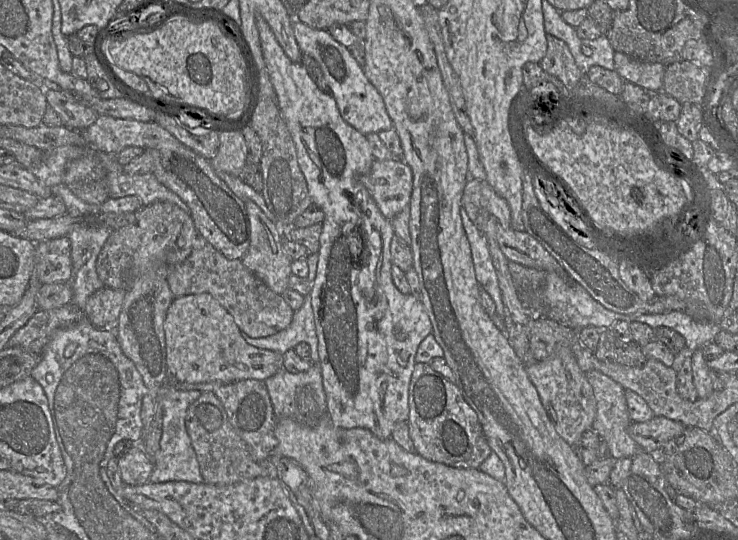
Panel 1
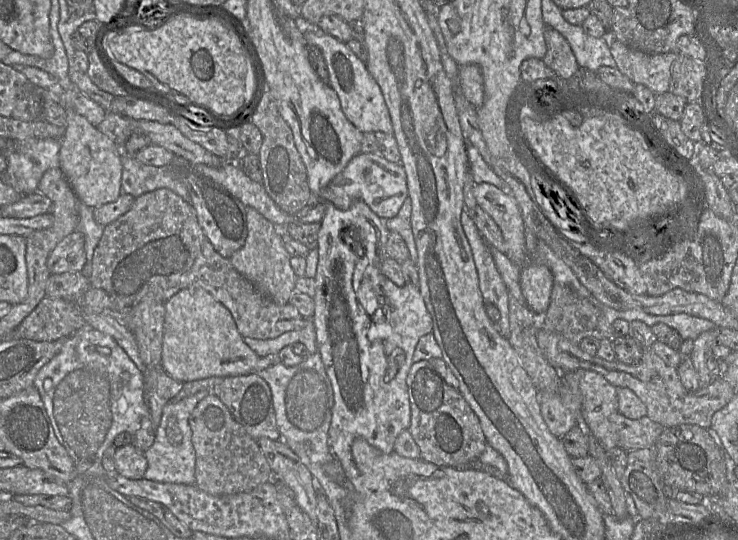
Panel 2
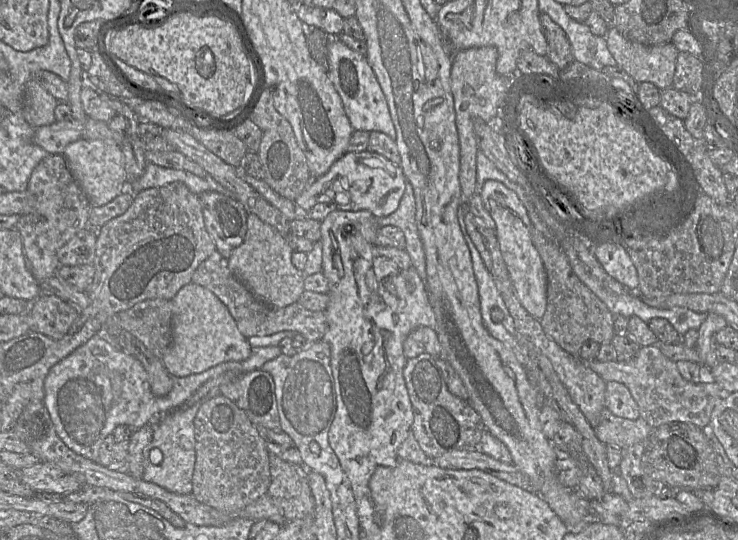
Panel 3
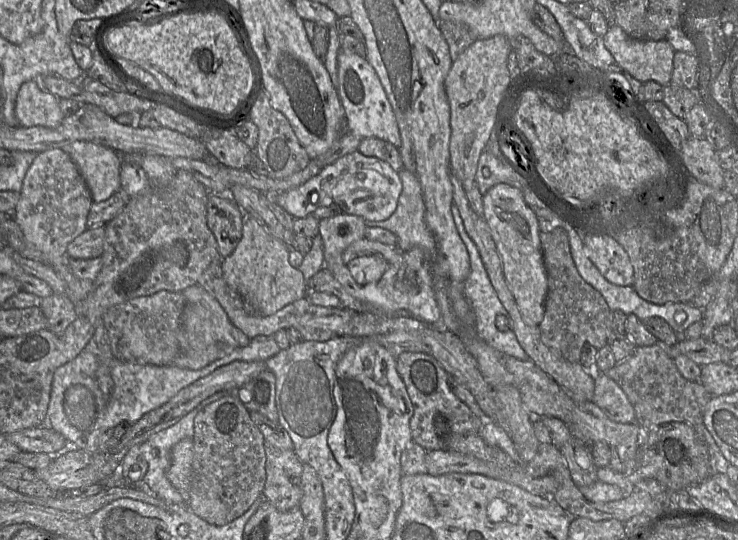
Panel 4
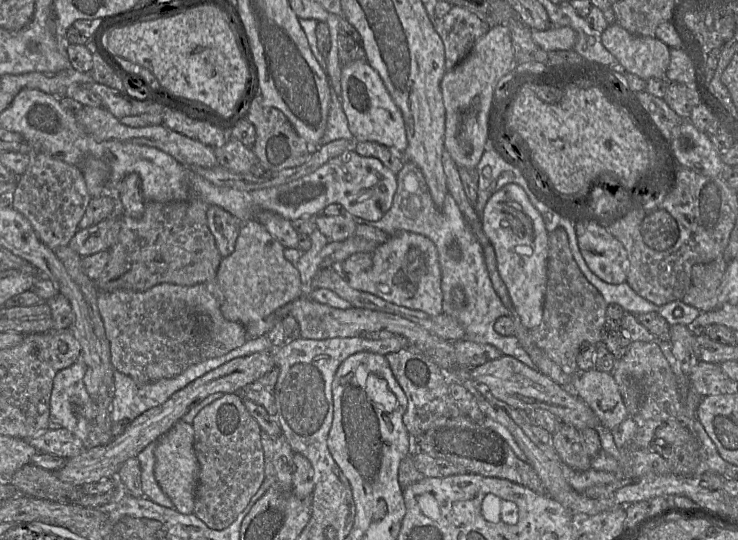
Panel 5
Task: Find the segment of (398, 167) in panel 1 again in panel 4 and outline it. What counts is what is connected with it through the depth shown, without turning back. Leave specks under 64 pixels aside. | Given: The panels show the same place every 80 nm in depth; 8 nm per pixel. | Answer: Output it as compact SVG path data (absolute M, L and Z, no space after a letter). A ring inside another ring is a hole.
M356 150L325 166L317 175L296 188L265 194L270 194L273 201L293 218L305 217L321 206L337 204L344 213L380 221L395 211L401 191L402 183L397 171L387 162L365 156Z

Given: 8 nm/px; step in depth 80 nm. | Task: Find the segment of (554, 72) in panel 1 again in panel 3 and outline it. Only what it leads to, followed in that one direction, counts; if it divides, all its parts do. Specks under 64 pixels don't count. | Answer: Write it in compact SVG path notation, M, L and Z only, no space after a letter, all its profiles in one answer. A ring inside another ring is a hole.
M540 12L539 20L548 44L546 57L560 70L566 68L574 60L574 56L565 31L546 13Z

